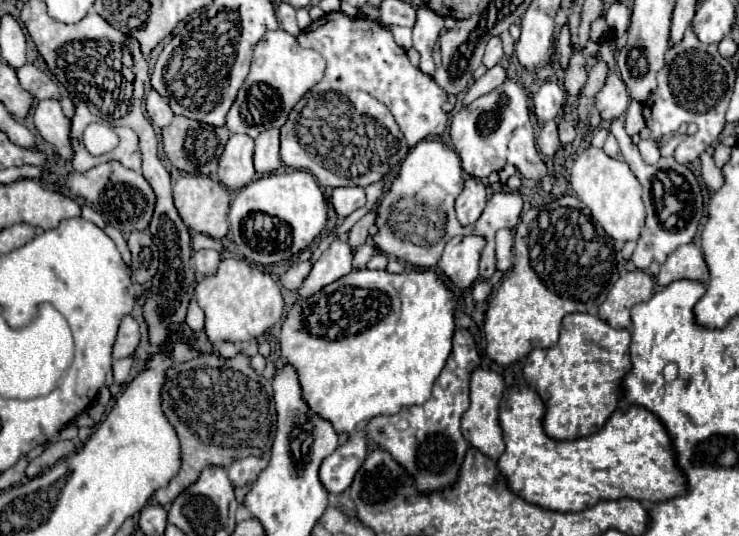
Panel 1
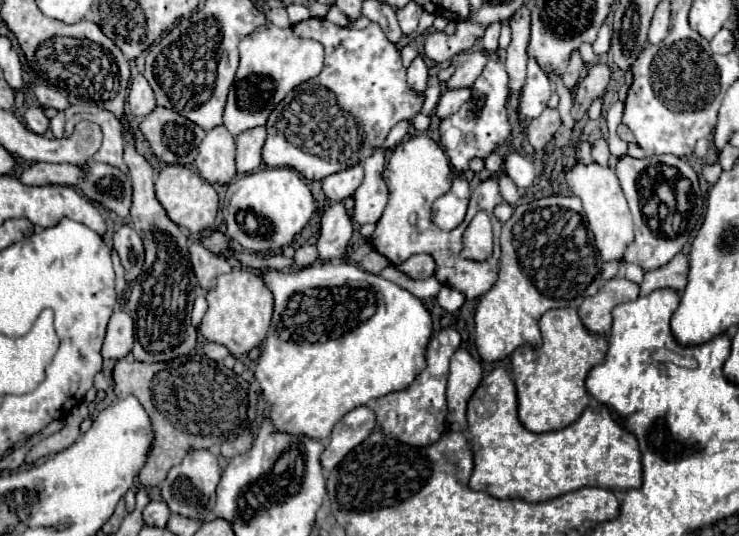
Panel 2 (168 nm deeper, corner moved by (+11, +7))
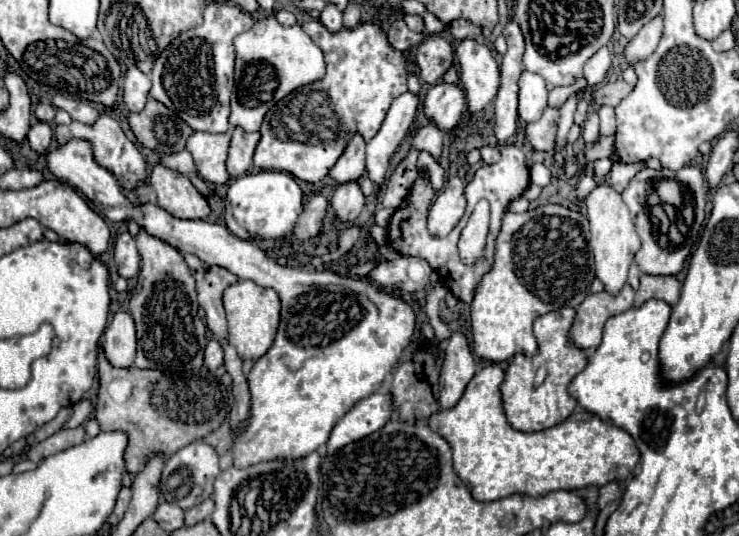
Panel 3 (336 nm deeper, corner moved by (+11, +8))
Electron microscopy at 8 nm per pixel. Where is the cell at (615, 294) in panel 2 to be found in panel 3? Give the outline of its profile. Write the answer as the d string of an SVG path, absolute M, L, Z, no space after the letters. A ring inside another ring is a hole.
M629 284L623 286L617 298L613 298L607 292L587 296L577 310L577 316L569 330L569 340L581 350L595 350L601 344L605 322L611 316L627 312L633 306L633 298L635 292Z

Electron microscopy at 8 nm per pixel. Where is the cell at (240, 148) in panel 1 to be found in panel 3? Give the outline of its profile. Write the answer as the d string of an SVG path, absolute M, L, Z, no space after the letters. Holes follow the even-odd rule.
M193 132L187 140L187 150L191 152L197 172L203 180L211 184L229 182L229 174L225 168L227 150L229 150L231 134L211 134L211 132Z

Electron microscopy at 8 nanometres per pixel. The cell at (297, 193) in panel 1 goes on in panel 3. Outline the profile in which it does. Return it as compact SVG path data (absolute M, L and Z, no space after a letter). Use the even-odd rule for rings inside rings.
M253 172L235 178L229 184L227 202L233 210L235 220L251 234L263 240L283 238L293 230L301 210L303 210L303 192L295 178L285 172Z

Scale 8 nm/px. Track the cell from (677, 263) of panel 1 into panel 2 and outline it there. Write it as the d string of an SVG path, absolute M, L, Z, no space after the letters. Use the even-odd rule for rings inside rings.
M677 253L667 265L645 273L645 279L641 283L641 295L647 295L663 287L683 291L687 285L687 275L689 275L689 261L683 253Z

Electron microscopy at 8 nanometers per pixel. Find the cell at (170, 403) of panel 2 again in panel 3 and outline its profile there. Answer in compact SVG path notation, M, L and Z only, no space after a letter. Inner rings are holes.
M101 354L95 420L103 432L119 430L127 434L125 468L137 474L145 468L153 452L161 450L165 456L175 454L189 442L201 440L205 434L217 430L225 420L225 406L219 382L207 370L199 374L165 376L159 370L113 368Z

